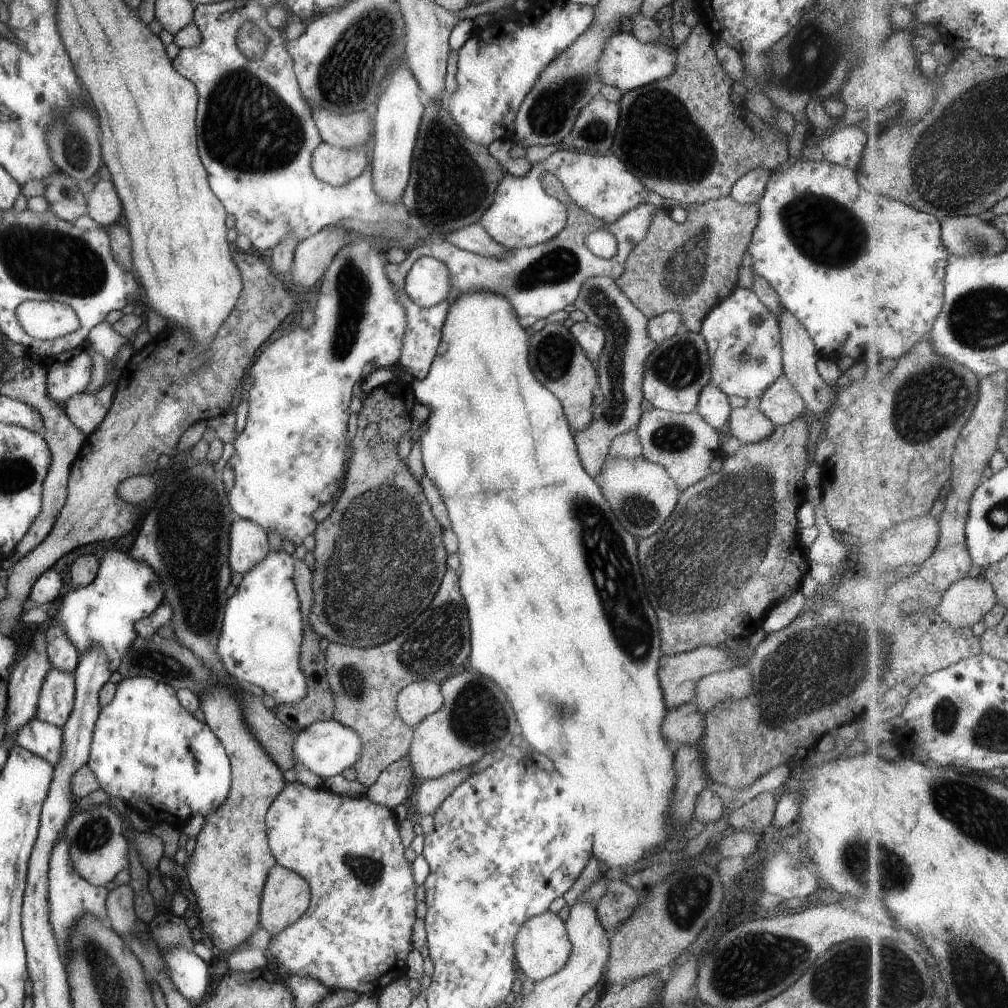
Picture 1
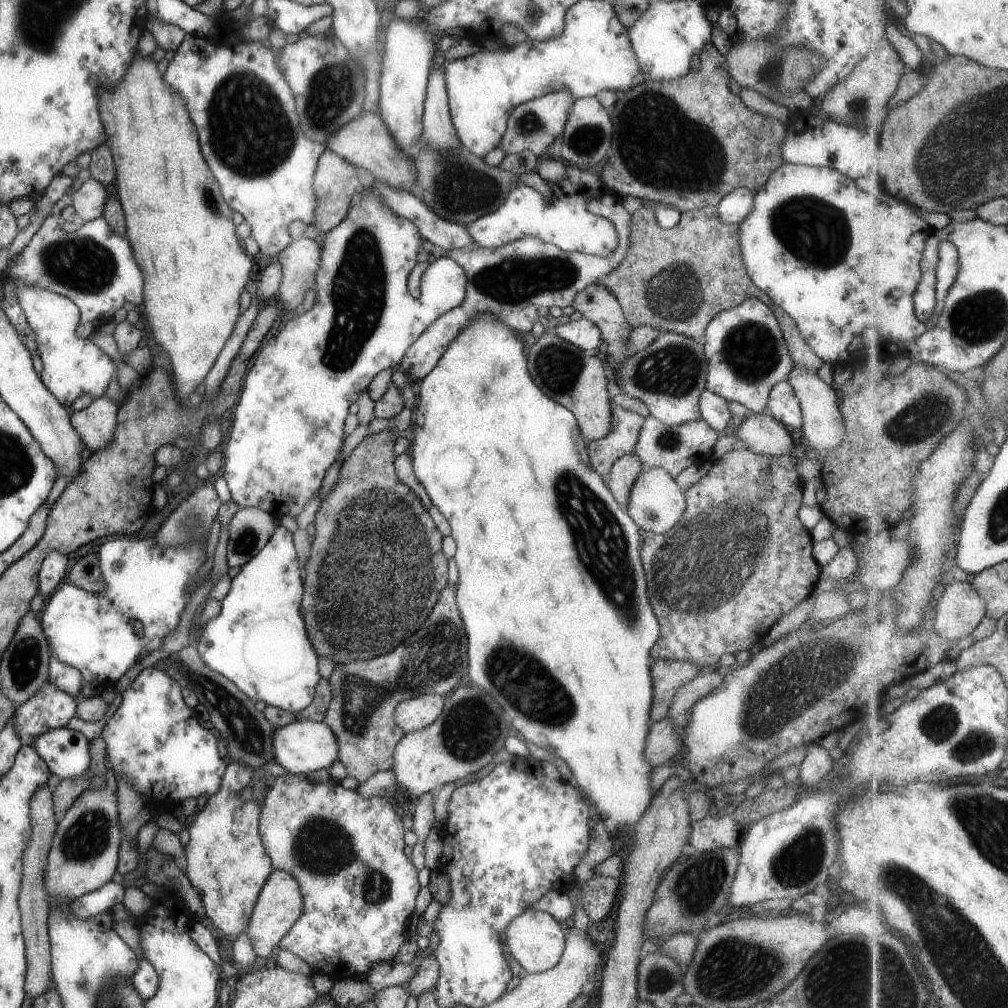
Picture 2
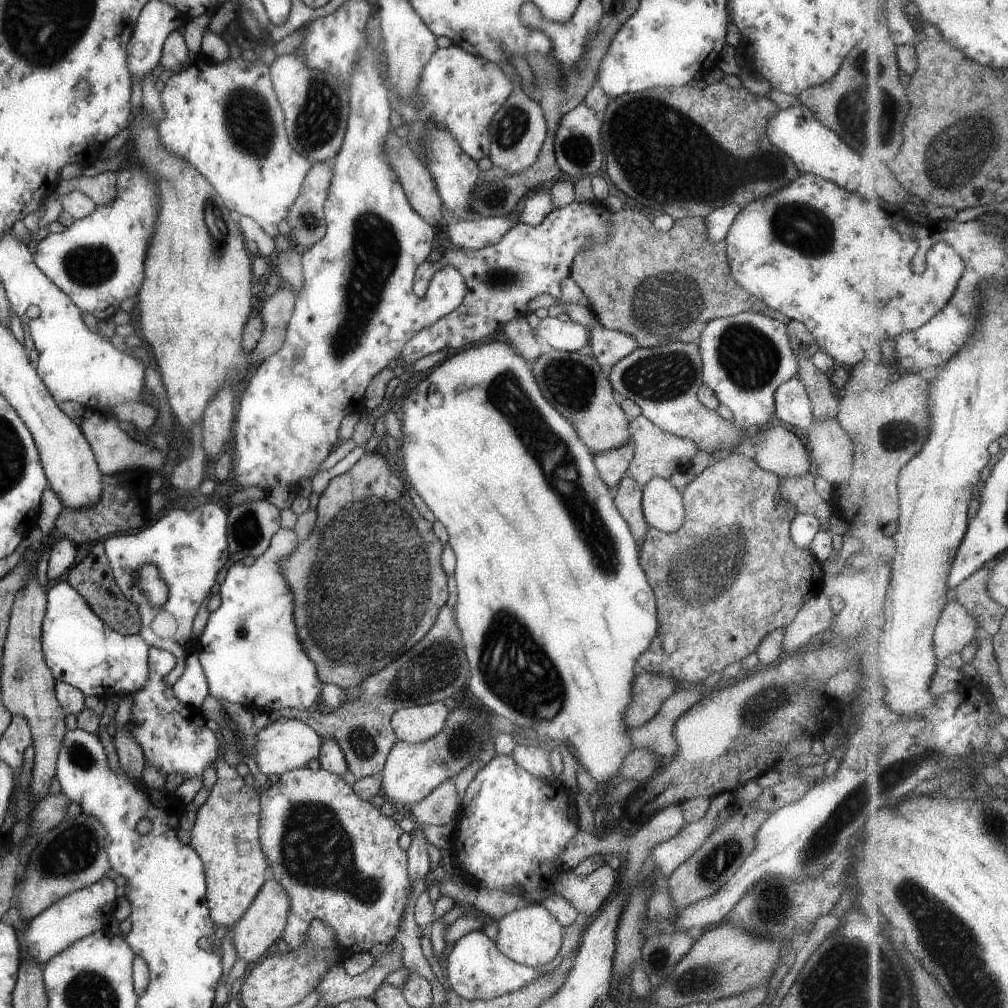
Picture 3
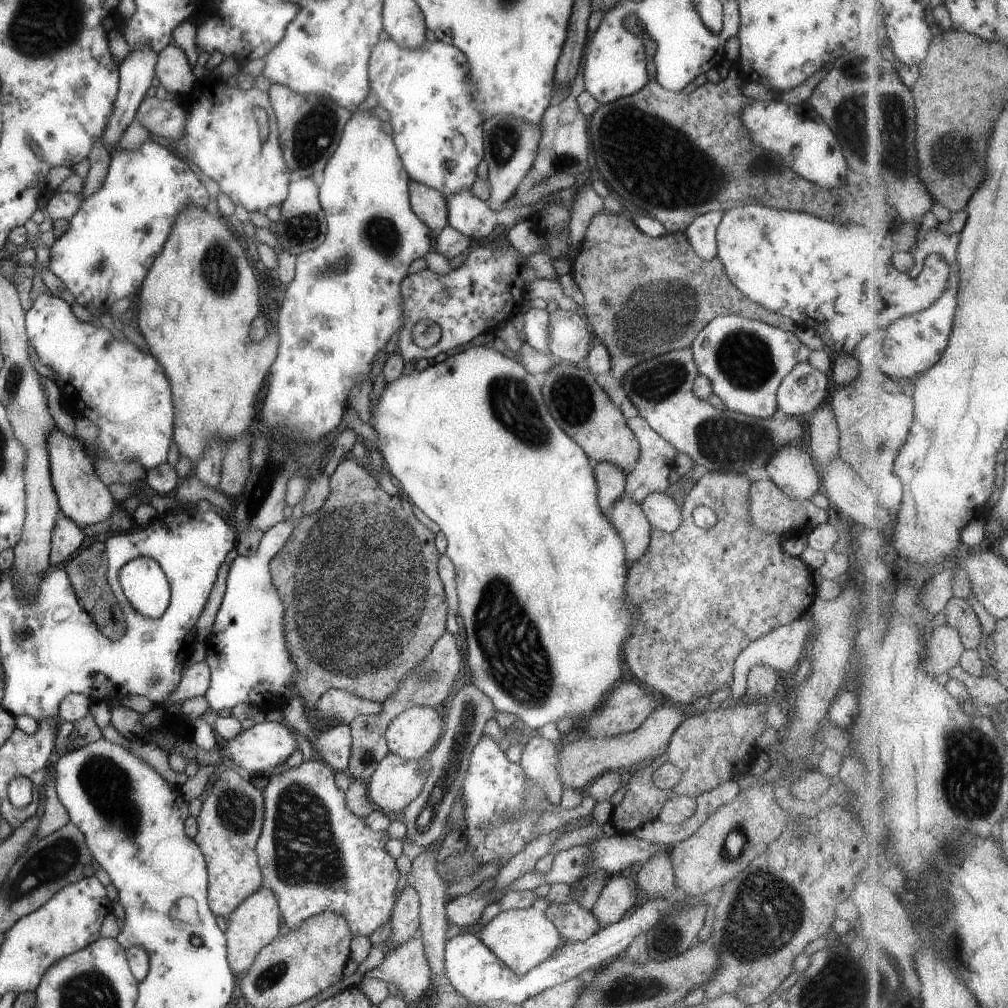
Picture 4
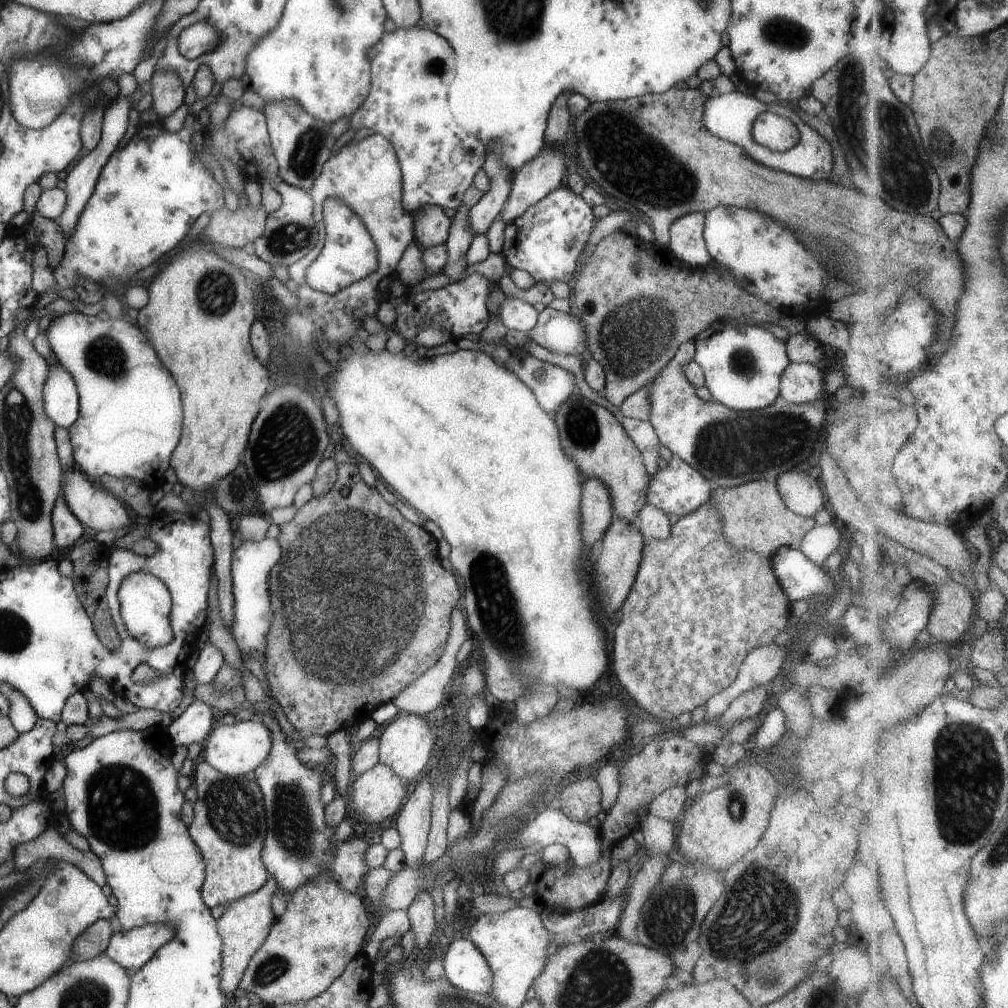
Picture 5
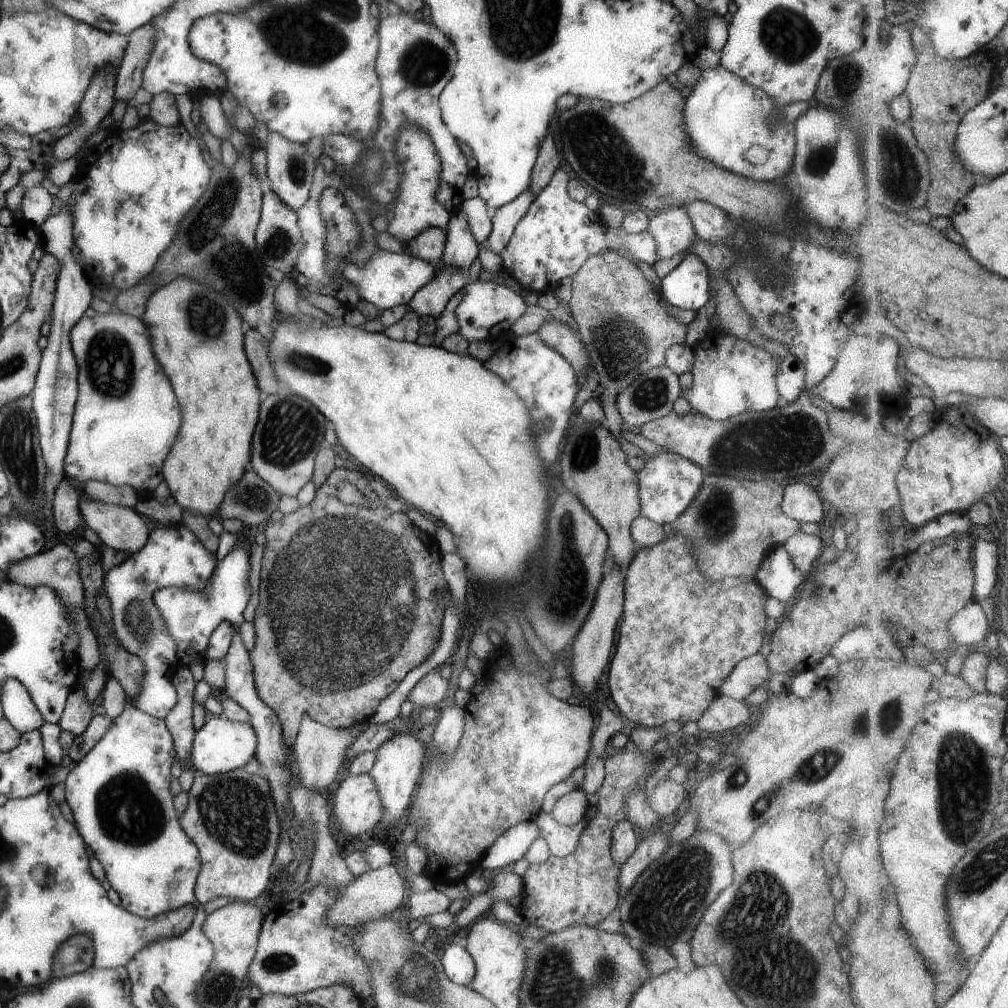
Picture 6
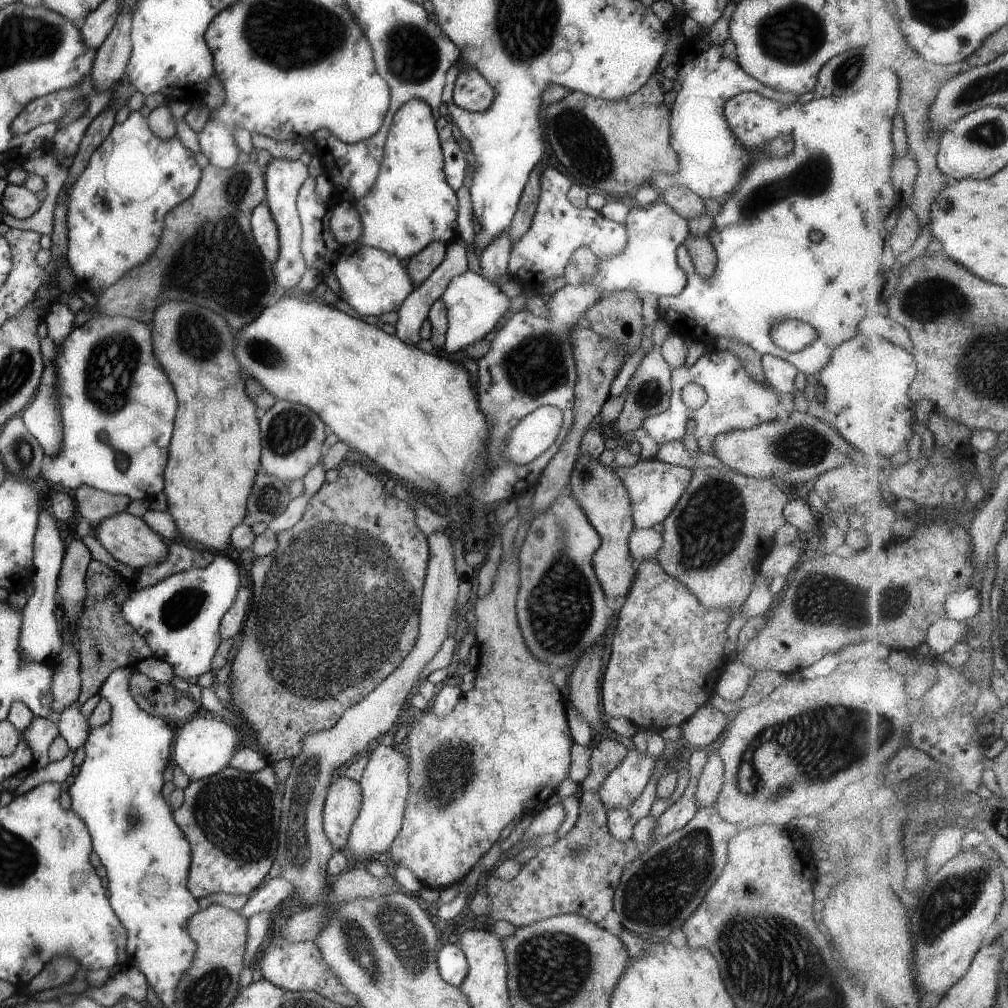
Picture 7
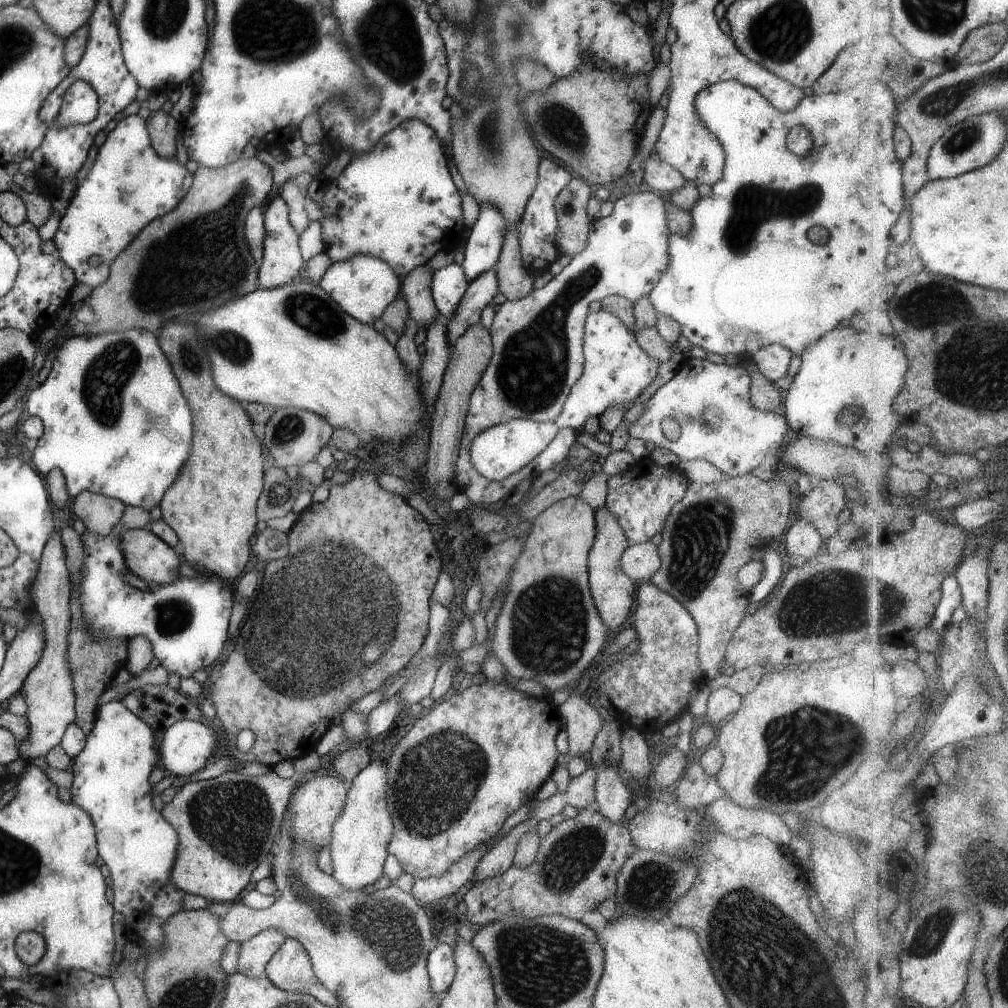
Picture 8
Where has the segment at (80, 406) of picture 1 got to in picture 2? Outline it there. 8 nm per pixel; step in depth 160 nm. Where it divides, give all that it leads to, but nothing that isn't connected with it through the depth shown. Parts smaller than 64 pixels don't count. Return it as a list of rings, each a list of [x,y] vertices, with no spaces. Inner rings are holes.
[[[106,395],[95,397],[85,408],[70,412],[70,423],[80,441],[92,453],[111,439],[118,407]]]

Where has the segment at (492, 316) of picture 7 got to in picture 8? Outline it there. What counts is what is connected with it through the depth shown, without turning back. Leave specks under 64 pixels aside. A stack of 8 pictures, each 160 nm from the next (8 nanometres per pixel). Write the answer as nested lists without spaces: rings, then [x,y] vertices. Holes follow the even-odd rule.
[[[451,263],[445,268],[434,270],[430,291],[438,314],[444,320],[451,319],[467,290],[468,282],[460,264]]]

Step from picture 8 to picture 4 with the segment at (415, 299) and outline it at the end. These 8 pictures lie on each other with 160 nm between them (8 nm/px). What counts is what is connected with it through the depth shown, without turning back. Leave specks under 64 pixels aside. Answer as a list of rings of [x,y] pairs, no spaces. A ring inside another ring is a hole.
[[[410,180],[408,197],[411,210],[423,224],[429,227],[430,231],[439,232],[447,225],[446,202],[440,192]]]

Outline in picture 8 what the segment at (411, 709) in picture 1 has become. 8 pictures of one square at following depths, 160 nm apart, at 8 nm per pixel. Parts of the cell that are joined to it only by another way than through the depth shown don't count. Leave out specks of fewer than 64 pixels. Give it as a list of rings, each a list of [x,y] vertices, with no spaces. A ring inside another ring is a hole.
[[[372,760],[349,782],[343,808],[331,827],[327,846],[332,864],[331,876],[347,890],[361,889],[381,876],[388,855],[387,845],[392,837],[386,790],[386,766],[381,761]]]

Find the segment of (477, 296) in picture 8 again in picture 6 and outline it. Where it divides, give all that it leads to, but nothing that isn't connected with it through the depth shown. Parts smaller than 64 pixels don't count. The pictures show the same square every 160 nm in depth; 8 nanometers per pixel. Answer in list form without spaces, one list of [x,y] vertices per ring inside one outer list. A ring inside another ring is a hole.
[[[525,188],[521,194],[517,194],[517,198],[491,213],[491,231],[484,241],[484,246],[489,251],[498,256],[501,254],[513,234],[515,224],[524,216],[533,200],[533,192]]]

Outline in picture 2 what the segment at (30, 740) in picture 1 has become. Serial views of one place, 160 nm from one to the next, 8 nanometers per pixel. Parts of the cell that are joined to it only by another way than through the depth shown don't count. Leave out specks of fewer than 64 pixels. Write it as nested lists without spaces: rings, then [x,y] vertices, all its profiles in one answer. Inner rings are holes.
[[[61,726],[38,734],[30,745],[45,761],[45,764],[51,773],[55,774],[60,779],[66,779],[84,775],[86,773],[90,761],[88,742],[89,741],[83,737],[82,733]]]

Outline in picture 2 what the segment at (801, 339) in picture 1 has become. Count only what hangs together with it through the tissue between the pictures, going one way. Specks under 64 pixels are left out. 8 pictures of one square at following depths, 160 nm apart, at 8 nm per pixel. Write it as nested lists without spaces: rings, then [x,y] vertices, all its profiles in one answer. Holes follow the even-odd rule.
[[[793,365],[787,373],[786,380],[797,397],[802,414],[801,434],[806,440],[806,452],[817,452],[824,457],[826,452],[832,451],[843,438],[843,421],[838,407],[838,396],[831,386],[826,385],[815,371],[801,365]]]

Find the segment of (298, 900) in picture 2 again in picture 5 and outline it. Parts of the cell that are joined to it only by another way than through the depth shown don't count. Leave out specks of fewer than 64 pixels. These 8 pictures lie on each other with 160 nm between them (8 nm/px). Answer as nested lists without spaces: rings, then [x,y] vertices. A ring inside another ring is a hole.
[[[268,875],[261,888],[227,904],[221,917],[216,921],[218,933],[222,940],[222,951],[220,952],[222,960],[220,987],[222,993],[226,995],[238,994],[238,982],[247,968],[249,959],[263,944],[271,925],[277,919],[271,911],[271,896],[276,893],[278,893],[277,883],[271,875]]]

